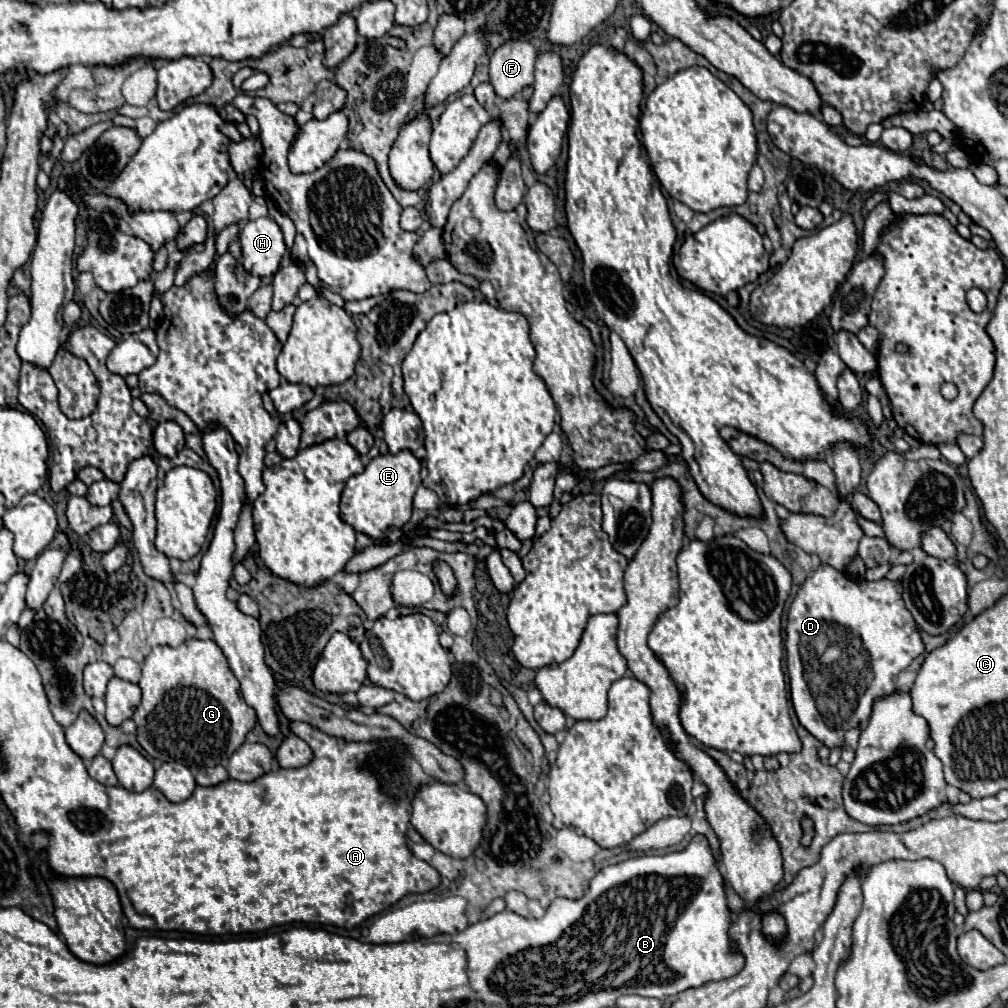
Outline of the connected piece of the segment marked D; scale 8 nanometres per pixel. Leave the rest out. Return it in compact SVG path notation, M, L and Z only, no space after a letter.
M821 564L799 588L791 608L789 608L789 618L787 618L787 640L785 640L785 648L787 648L787 668L789 668L789 684L791 684L791 702L795 708L795 714L801 722L801 726L811 732L819 742L823 742L825 746L833 748L833 746L841 746L843 744L843 736L847 730L861 726L869 720L871 712L873 712L873 704L877 698L885 698L889 694L895 692L895 682L901 670L905 670L919 654L925 652L921 634L919 634L919 626L913 620L911 612L905 608L903 598L901 598L901 582L893 582L893 580L877 580L877 582L869 582L869 580L857 580L853 576L849 576L847 572L839 572L829 564Z

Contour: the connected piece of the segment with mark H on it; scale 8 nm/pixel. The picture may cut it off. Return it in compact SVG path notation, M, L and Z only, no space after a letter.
M257 218L243 224L239 232L241 266L259 278L269 278L279 270L285 254L283 232L271 218Z

